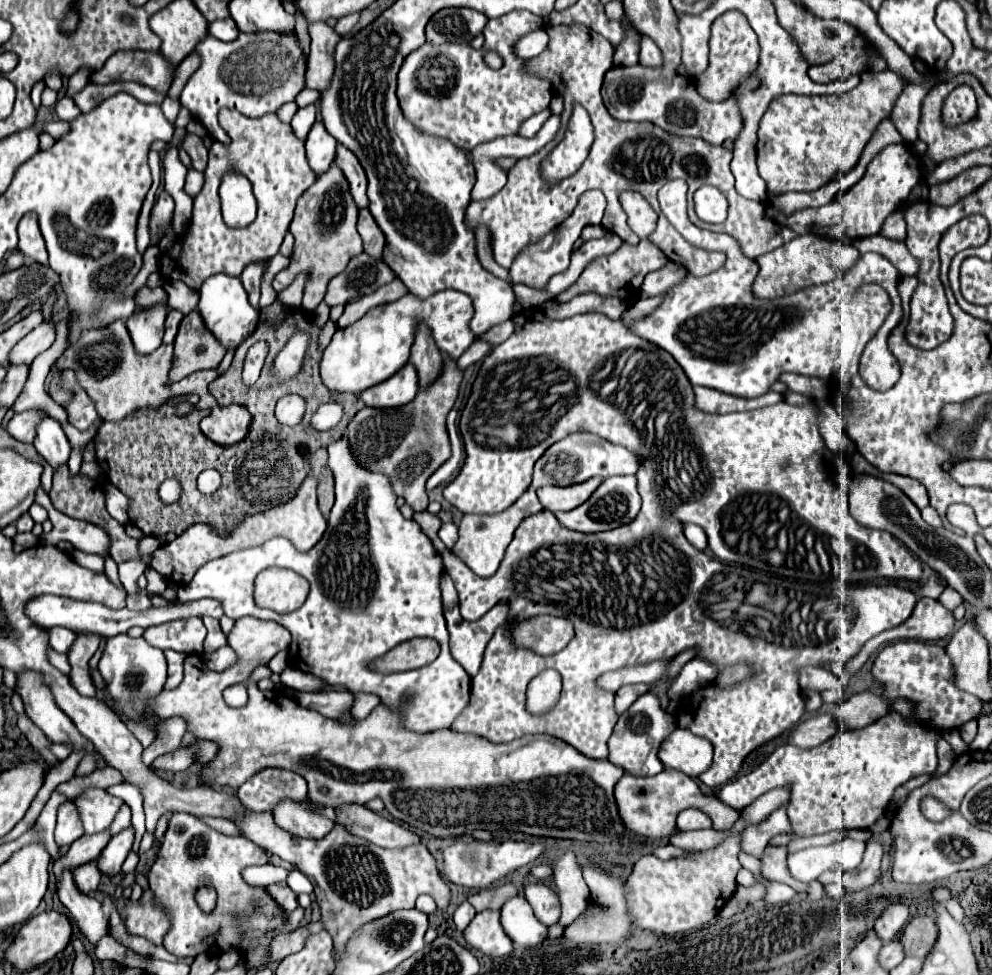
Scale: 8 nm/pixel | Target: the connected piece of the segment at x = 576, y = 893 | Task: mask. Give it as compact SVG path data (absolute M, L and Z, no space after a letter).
M572 851L564 853L554 867L554 885L562 903L562 917L560 917L560 925L568 927L590 903L590 889L586 885L586 881L582 879L582 871L576 863L576 857Z

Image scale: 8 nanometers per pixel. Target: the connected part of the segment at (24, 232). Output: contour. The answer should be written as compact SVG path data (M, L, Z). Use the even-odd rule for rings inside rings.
M26 213L20 223L18 223L18 249L26 255L32 257L34 261L48 265L48 251L44 245L44 237L38 227L38 217L36 213Z

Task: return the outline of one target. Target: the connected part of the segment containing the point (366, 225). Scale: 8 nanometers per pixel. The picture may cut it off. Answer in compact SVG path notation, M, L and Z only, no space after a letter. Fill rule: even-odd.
M368 209L358 211L358 233L364 241L364 251L372 255L374 259L382 259L382 249L384 249L386 239Z

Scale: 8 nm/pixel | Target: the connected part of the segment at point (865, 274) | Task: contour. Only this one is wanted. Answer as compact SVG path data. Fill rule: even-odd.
M682 179L666 183L658 191L662 213L690 245L708 251L722 251L726 255L726 263L718 271L704 277L688 275L680 285L668 291L668 299L652 315L630 327L632 333L668 351L684 369L692 385L712 387L722 393L752 399L768 393L770 385L776 383L782 373L836 379L836 351L842 353L844 343L850 341L850 332L854 332L854 328L855 332L859 332L855 333L858 335L864 327L864 323L856 323L854 313L850 311L850 297L862 283L878 283L890 295L892 311L868 343L868 349L863 349L862 357L858 357L860 377L876 391L888 391L898 381L900 365L888 349L888 335L902 319L902 305L898 297L900 275L890 261L876 253L864 253L842 279L834 279L824 285L812 285L776 301L756 299L752 295L752 283L758 273L758 265L742 255L738 243L732 237L724 233L702 231L688 219L686 191L688 185ZM838 305L848 305L848 311L838 311Z

